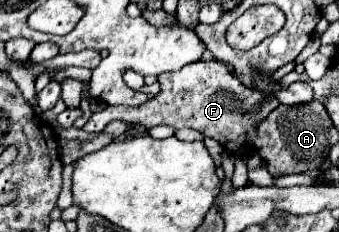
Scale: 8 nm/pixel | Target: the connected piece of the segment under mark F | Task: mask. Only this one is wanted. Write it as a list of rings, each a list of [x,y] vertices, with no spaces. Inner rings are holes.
[[[200,60],[184,66],[178,72],[166,72],[158,76],[160,92],[140,108],[120,108],[106,106],[104,110],[92,114],[82,130],[90,134],[100,134],[112,120],[124,120],[140,124],[146,130],[158,124],[168,124],[172,128],[194,128],[208,138],[214,138],[222,148],[234,156],[250,156],[254,152],[254,138],[244,138],[244,132],[250,130],[252,120],[264,120],[262,108],[246,106],[244,102],[244,84],[234,76],[232,68],[224,66],[218,60]]]

